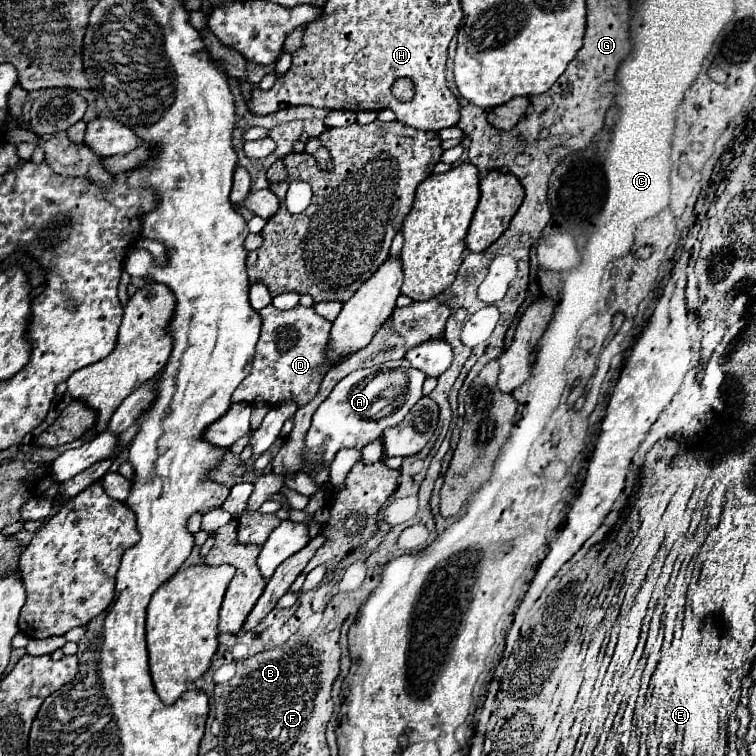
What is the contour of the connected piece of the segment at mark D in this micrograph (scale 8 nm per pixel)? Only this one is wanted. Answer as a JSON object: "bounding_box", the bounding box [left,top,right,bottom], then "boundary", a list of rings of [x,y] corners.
{"bounding_box":[232,304,342,406],"boundary":[[[272,304],[260,310],[262,316],[262,334],[256,344],[256,356],[252,360],[252,372],[248,378],[236,388],[232,394],[234,402],[296,402],[298,406],[306,406],[320,388],[322,378],[342,362],[330,360],[326,348],[330,344],[330,322],[318,316],[312,308],[296,306],[292,310],[278,310]]]}

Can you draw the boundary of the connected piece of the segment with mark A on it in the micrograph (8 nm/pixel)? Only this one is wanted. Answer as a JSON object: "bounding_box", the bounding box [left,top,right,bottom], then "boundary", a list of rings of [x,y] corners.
{"bounding_box":[304,358,426,486],"boundary":[[[406,358],[394,360],[394,362],[384,362],[384,364],[372,366],[372,368],[362,368],[362,370],[348,374],[346,378],[342,378],[334,386],[330,396],[316,408],[316,412],[312,416],[312,424],[304,438],[304,460],[306,460],[306,466],[310,466],[304,472],[308,472],[308,476],[316,482],[316,486],[324,486],[328,482],[330,464],[338,450],[342,450],[342,448],[362,450],[366,444],[380,438],[380,434],[384,434],[384,430],[400,424],[404,420],[404,416],[412,410],[412,406],[422,398],[424,380],[426,380],[426,374],[412,368]]]}

